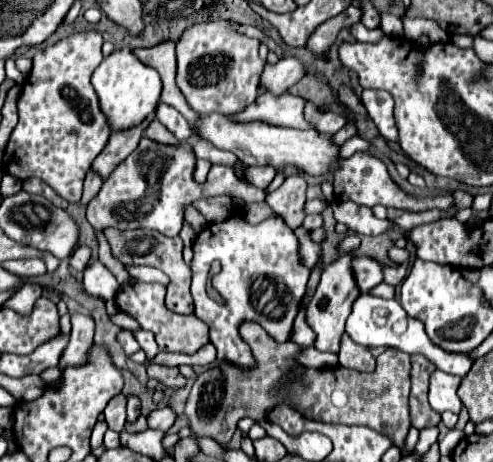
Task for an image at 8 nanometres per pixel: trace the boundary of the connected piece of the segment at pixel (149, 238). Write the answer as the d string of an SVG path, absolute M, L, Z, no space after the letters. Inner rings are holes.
M107 227L103 229L103 235L109 241L111 253L115 259L119 259L123 265L149 265L155 267L159 271L163 271L171 283L167 285L167 307L175 313L193 313L193 299L189 293L189 285L191 285L191 269L185 265L183 261L183 241L181 237L165 237L159 235L157 231L147 231L147 229L133 229L133 231L121 231L115 227ZM127 239L129 239L129 247L127 247Z

